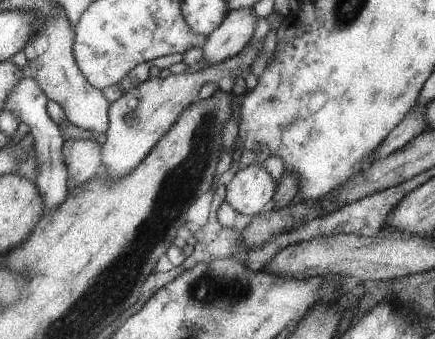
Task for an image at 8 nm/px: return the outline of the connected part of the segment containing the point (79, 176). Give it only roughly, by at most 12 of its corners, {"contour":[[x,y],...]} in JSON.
{"contour":[[67,139],[63,145],[70,190],[103,167],[103,145]]}

